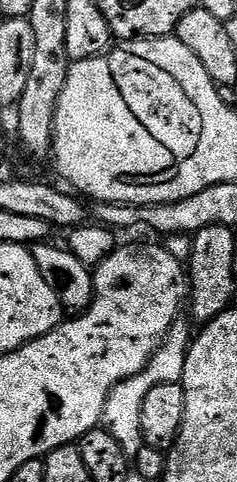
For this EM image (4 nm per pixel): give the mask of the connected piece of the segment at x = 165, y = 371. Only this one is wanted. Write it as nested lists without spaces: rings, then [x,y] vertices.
[[[186,319],[176,320],[173,327],[168,330],[159,349],[153,354],[153,358],[145,366],[145,370],[141,370],[141,374],[133,374],[133,378],[118,384],[109,394],[109,398],[105,398],[101,426],[117,440],[128,458],[134,458],[145,446],[141,434],[141,405],[145,402],[149,390],[165,382],[178,384],[182,381],[185,374],[185,358],[193,339],[193,331],[191,332],[190,327],[192,328],[192,325]]]

